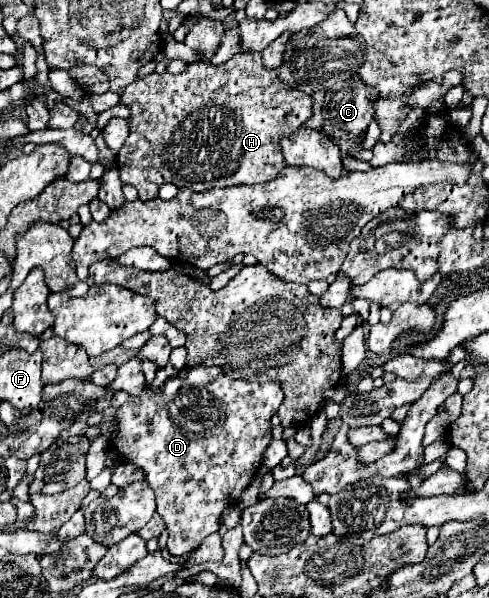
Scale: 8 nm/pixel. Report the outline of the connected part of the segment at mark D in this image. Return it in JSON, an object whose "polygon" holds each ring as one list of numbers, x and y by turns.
{"polygon":[[193,366,185,372,169,378,161,388,145,386,141,396,129,396,129,400,115,412,115,432,111,438,111,450,121,462,137,464,155,492,157,512,169,528,167,550,173,556,187,556,209,534,217,532,219,518,227,506,235,506,241,500,243,490,251,484,261,466,263,452,271,442,271,416,283,402,283,392,277,382,247,382,225,378,221,368]]}

